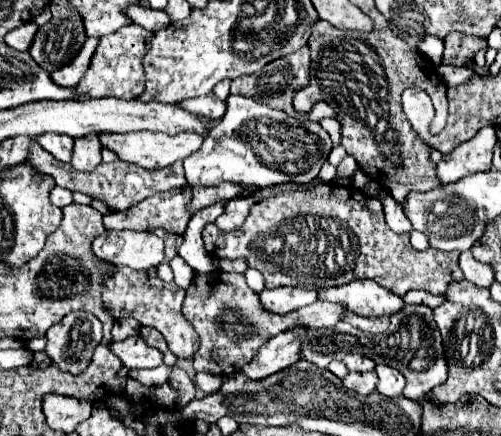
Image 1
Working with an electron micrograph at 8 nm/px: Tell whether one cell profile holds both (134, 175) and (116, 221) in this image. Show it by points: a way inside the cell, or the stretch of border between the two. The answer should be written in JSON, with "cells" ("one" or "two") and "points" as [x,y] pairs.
{"cells":"two","points":[[112,212],[123,212],[157,193],[167,192],[168,190],[187,185]]}

